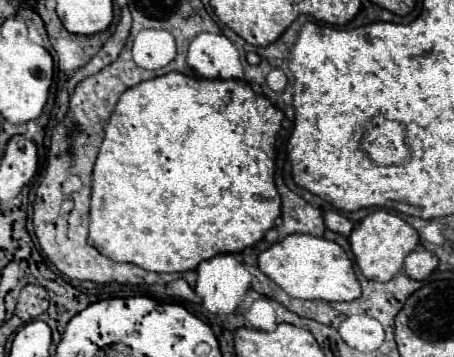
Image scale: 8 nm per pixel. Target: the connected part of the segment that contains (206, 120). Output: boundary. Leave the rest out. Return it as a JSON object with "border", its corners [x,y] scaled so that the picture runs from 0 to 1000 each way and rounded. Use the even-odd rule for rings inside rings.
{"border":[[[366,204],[366,210],[352,210],[352,216],[339,216],[339,221],[326,221],[326,227],[313,227],[286,249],[278,249],[256,300],[251,300],[251,317],[238,339],[238,356],[233,356],[233,378],[229,378],[229,395],[220,406],[220,423],[216,423],[216,445],[211,445],[211,462],[207,462],[207,490],[203,490],[203,580],[198,580],[198,658],[194,658],[194,681],[203,692],[211,692],[225,714],[242,720],[247,731],[269,731],[269,737],[291,737],[291,742],[304,742],[322,759],[344,759],[344,765],[401,765],[401,759],[419,759],[419,754],[432,754],[441,731],[449,725],[463,725],[471,720],[476,709],[529,709],[533,697],[559,686],[564,675],[573,675],[581,664],[581,653],[604,636],[604,619],[608,608],[619,599],[619,552],[612,546],[612,529],[604,504],[606,479],[606,445],[608,445],[608,384],[612,367],[619,361],[619,347],[626,333],[626,317],[581,266],[568,266],[555,255],[555,244],[529,221],[454,221],[454,216],[414,216],[405,204]]]}

